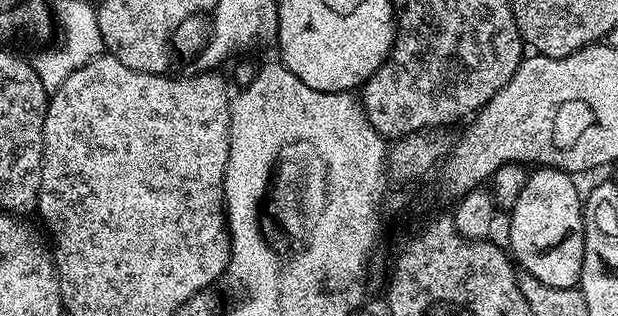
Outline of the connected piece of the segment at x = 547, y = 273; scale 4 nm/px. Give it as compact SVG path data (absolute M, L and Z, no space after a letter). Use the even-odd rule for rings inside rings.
M537 168L522 187L522 195L518 195L518 203L514 203L510 211L512 222L508 225L508 241L512 244L511 256L523 272L540 279L550 287L574 289L580 283L584 254L584 206L582 193L576 190L572 181L575 181L573 174L564 173L561 169Z

